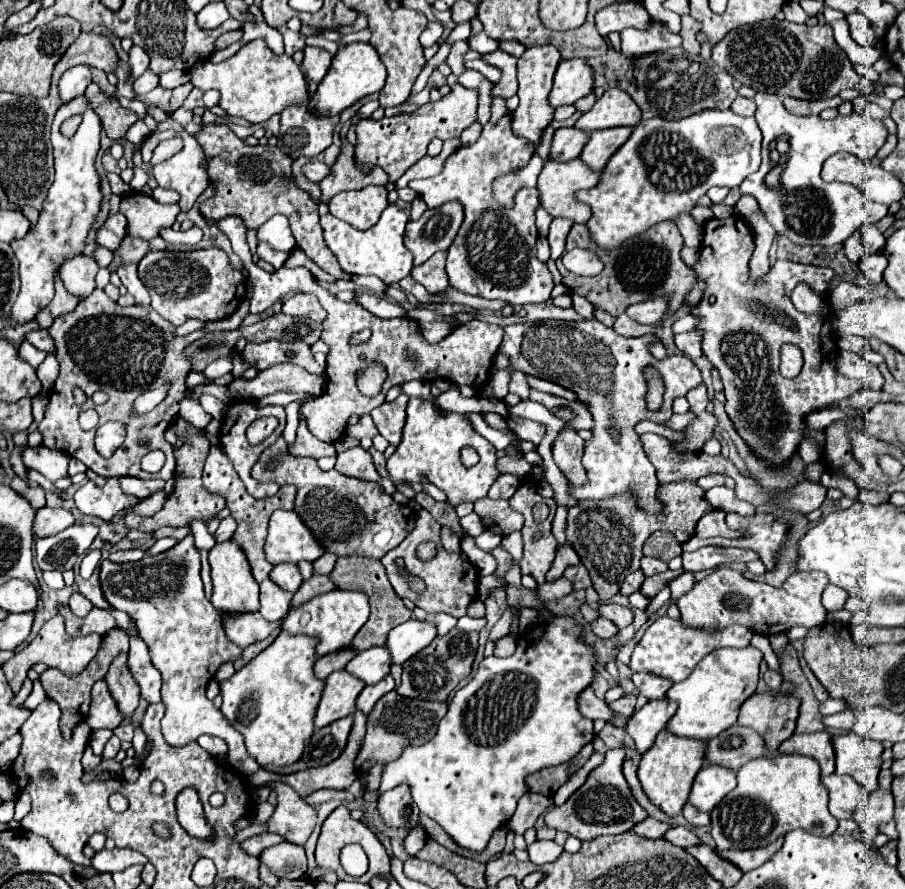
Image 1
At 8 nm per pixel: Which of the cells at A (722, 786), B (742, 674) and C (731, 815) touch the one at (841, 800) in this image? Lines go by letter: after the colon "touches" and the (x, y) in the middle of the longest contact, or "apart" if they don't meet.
A: apart
B: apart
C: touches (828, 799)

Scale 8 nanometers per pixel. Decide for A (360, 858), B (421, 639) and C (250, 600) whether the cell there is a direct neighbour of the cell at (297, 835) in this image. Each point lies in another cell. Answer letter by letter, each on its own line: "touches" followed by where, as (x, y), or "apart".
A: apart
B: apart
C: apart

